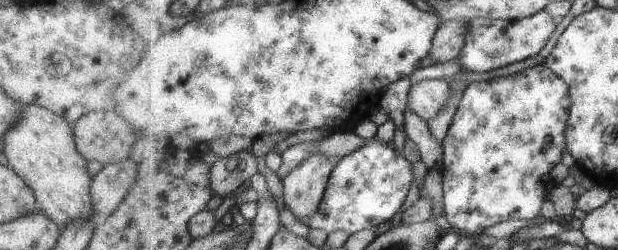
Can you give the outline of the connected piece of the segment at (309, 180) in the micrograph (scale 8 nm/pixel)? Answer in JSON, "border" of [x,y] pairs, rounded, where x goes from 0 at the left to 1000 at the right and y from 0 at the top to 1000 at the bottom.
{"border":[[[505,612],[466,692],[456,728],[460,812],[482,880],[518,836],[544,656],[540,628]]]}

